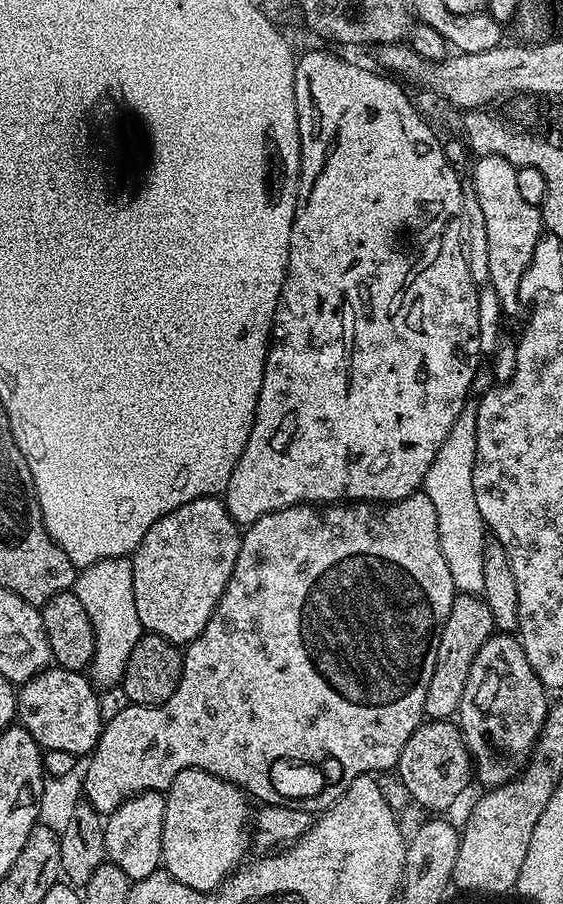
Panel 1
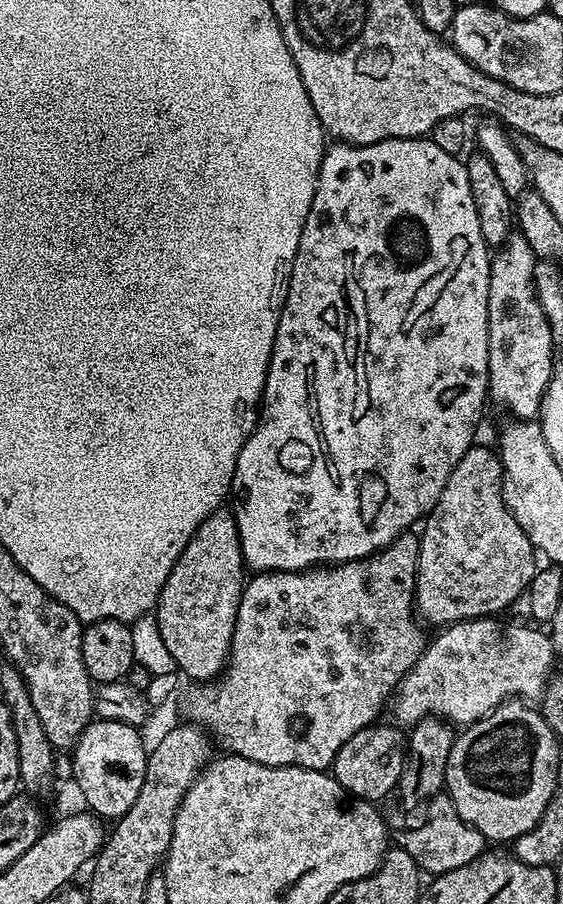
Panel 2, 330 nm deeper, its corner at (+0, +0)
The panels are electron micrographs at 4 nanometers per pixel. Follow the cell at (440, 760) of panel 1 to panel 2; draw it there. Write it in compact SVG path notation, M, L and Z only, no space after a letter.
M377 722L358 730L358 734L351 736L342 750L338 750L330 769L330 775L360 800L380 802L391 788L393 791L399 785L402 778L404 762L408 758L408 742L399 727L384 723Z

